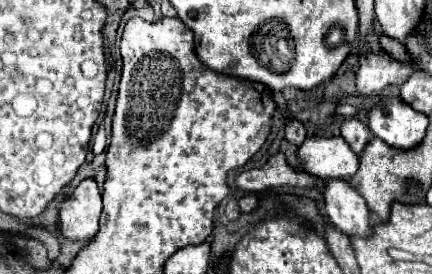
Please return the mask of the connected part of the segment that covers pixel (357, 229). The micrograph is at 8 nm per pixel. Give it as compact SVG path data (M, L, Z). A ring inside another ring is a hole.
M326 180L324 200L330 222L336 224L336 228L340 228L344 234L358 238L372 236L374 224L370 222L366 202L356 190L350 188L346 180Z

